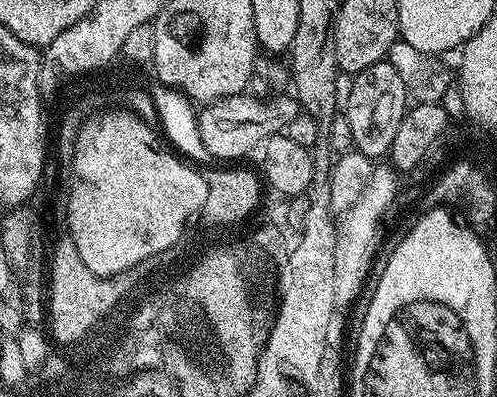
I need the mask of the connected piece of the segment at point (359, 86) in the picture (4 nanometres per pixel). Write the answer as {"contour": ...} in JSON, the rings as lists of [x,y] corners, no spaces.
{"contour":[[[382,61],[363,69],[352,76],[349,96],[343,99],[343,115],[351,127],[353,147],[362,151],[368,159],[380,160],[380,155],[388,156],[392,149],[392,141],[399,130],[411,100],[409,90],[403,85],[403,77],[399,77],[399,69],[388,61]]]}

